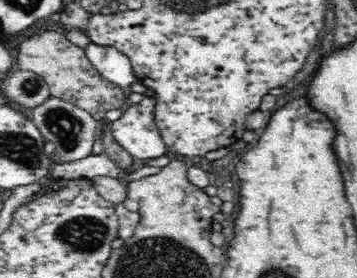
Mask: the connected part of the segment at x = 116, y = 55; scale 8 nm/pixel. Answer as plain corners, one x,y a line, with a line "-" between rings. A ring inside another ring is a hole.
91,42
84,51
95,70
98,70
109,82
123,88
137,81
129,57
115,47

